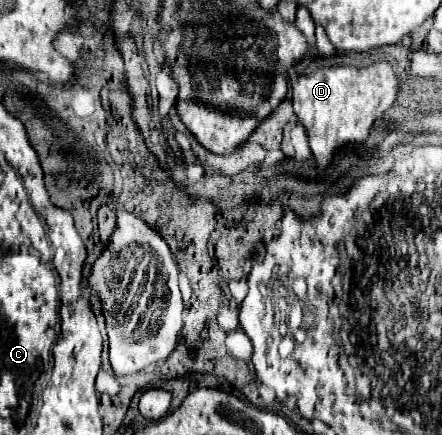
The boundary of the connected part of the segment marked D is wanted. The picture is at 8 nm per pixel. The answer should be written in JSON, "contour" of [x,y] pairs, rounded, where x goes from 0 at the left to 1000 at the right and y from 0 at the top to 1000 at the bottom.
{"contour":[[[848,145],[835,154],[731,154],[672,168],[663,200],[663,251],[676,283],[695,297],[704,347],[722,389],[749,375],[753,352],[781,329],[817,329],[830,320],[853,260],[876,255],[898,223],[903,177],[885,149]]]}

